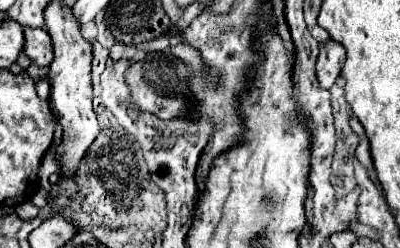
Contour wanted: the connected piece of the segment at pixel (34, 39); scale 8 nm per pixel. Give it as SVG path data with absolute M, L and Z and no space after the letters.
M25 29L23 51L39 67L47 67L53 61L51 37L45 29Z

